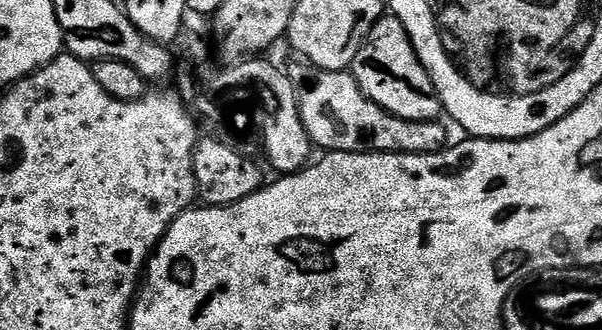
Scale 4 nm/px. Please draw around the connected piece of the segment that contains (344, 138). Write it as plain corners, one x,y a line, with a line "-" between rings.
308,63
288,66
297,88
299,115
307,135
318,150
331,153
439,153
446,148
445,129
440,120
408,121
379,107
359,87
349,71
315,69

